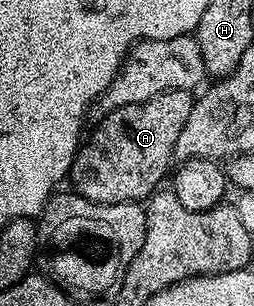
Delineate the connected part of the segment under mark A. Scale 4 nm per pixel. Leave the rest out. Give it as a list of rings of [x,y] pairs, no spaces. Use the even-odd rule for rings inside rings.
[[[178,89],[158,93],[145,103],[110,110],[106,114],[107,118],[92,131],[91,138],[88,141],[86,138],[80,144],[79,153],[75,156],[69,174],[70,184],[75,184],[74,192],[87,201],[96,201],[98,205],[116,205],[126,201],[139,203],[150,198],[151,194],[162,186],[159,184],[162,183],[167,168],[169,168],[168,173],[172,168],[177,135],[181,135],[181,127],[185,127],[195,103],[196,98],[192,90]]]

